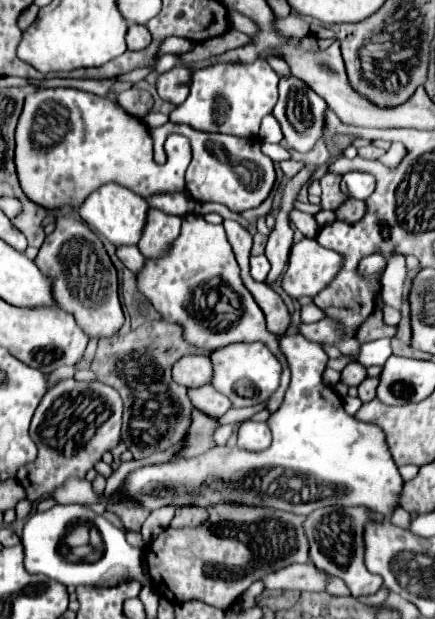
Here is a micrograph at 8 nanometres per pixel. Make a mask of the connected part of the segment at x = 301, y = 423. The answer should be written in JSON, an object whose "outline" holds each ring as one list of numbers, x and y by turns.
{"outline":[[302,334,280,336,280,350,286,356,292,378,280,408,268,418,268,426,272,430,272,444,268,450,250,452,240,448,214,446,196,458,176,458,164,464,140,466,120,482,120,486,108,496,108,502,130,500,148,512,162,506,208,508,228,502,236,506,270,506,274,510,288,510,292,514,310,514,312,510,328,504,342,504,366,506,382,516,390,516,398,506,398,494,404,480,400,478,398,468,388,452,382,430,346,414,340,394,322,382,328,356,320,344,306,340]]}

